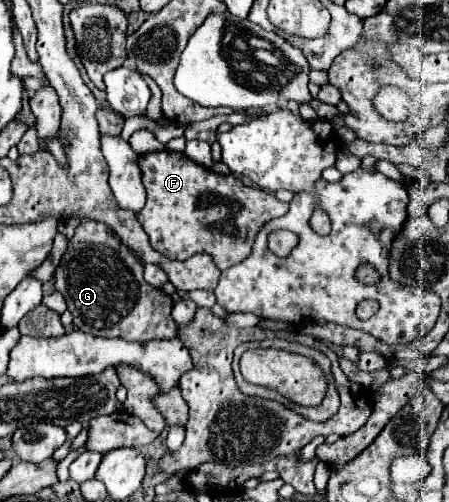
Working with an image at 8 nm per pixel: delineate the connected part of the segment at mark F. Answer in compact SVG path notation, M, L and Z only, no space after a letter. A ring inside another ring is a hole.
M161 150L141 154L139 166L147 190L147 204L137 218L151 246L169 260L187 260L197 252L207 252L219 270L227 270L247 258L259 226L289 210L289 204L277 200L275 194L245 186L233 174L215 174L183 152Z

